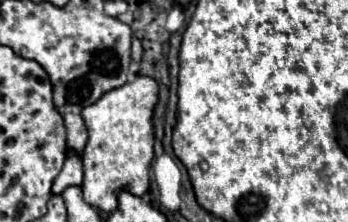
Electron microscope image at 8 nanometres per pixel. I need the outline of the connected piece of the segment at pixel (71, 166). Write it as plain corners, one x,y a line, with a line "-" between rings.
67,153
67,161
61,169
61,173
57,175
51,187
53,194
61,194
67,187
75,185
81,187
83,183
83,165
81,165
81,157
75,153

